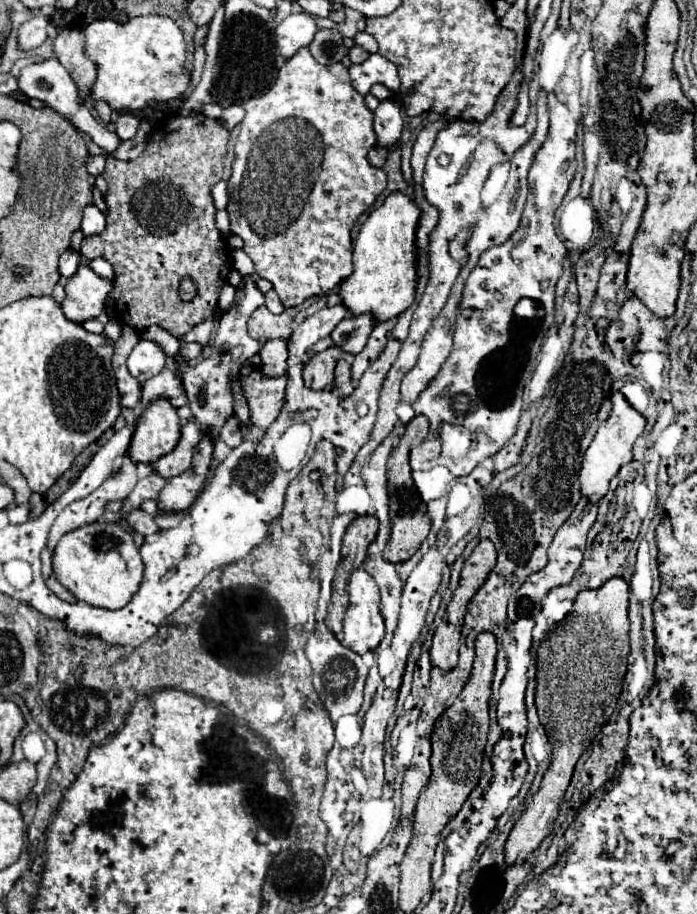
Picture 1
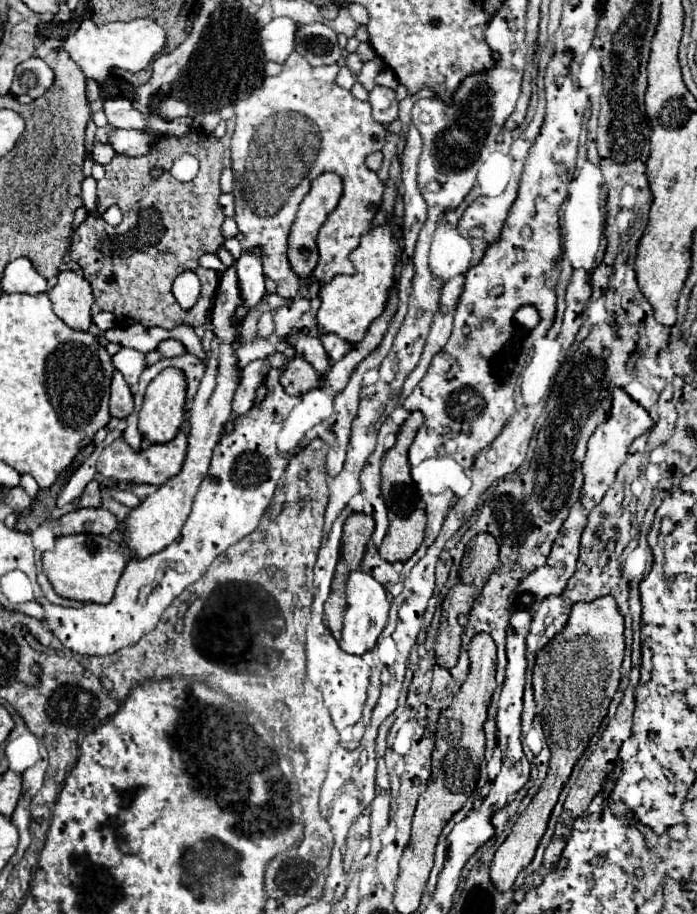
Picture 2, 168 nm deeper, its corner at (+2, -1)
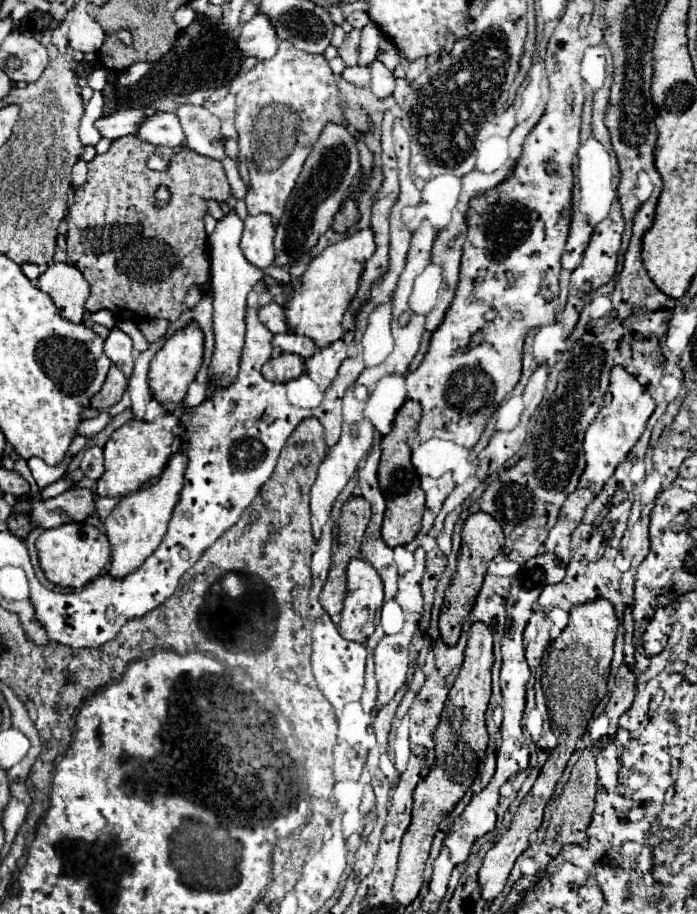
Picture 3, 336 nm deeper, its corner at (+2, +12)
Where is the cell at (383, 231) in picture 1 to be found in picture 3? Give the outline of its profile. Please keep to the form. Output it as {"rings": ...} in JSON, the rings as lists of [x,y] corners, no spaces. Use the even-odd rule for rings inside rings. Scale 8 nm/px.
{"rings":[[[371,228],[359,230],[351,234],[349,238],[327,246],[305,270],[301,276],[301,290],[293,292],[285,306],[285,316],[289,326],[295,330],[295,334],[309,336],[317,342],[319,348],[329,346],[331,342],[337,342],[343,338],[343,314],[347,312],[347,306],[351,304],[351,298],[355,298],[359,290],[359,280],[363,274],[363,262],[375,254],[375,232]]]}

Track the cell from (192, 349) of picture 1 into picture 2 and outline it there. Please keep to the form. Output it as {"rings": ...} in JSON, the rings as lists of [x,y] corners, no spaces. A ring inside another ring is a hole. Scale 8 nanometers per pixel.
{"rings":[[[167,339],[167,341],[161,341],[161,343],[157,345],[157,351],[159,351],[163,357],[175,357],[175,355],[183,355],[185,347],[183,347],[183,343],[179,343],[179,341],[175,341],[175,339]]]}

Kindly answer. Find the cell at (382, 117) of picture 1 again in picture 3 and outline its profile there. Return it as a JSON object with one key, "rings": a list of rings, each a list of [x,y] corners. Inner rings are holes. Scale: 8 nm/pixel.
{"rings":[[[373,62],[371,66],[371,90],[377,98],[389,98],[395,88],[395,76],[391,70],[387,70],[381,62]]]}

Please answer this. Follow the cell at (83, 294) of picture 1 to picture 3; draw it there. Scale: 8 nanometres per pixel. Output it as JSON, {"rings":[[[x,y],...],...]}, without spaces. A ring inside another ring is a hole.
{"rings":[[[53,262],[37,278],[37,286],[51,296],[63,318],[79,324],[85,312],[85,300],[89,298],[89,284],[81,270],[67,262]]]}

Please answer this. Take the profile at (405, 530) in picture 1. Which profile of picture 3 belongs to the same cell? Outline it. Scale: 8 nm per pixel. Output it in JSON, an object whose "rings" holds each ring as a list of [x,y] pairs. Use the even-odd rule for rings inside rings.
{"rings":[[[407,400],[401,406],[401,410],[397,412],[391,434],[387,434],[381,440],[383,454],[381,454],[381,464],[379,464],[379,484],[381,484],[385,500],[387,500],[381,536],[383,536],[385,544],[391,548],[409,544],[421,530],[421,518],[423,518],[423,510],[425,510],[425,494],[419,486],[419,476],[411,464],[411,448],[409,447],[409,434],[417,430],[419,418],[421,418],[419,402]]]}

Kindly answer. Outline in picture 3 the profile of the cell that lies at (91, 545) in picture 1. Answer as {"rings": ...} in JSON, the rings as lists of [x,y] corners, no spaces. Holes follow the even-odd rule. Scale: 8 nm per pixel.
{"rings":[[[63,524],[59,528],[45,530],[37,542],[37,552],[39,552],[39,564],[47,576],[49,582],[63,586],[63,588],[81,588],[93,582],[111,562],[111,544],[107,536],[95,528],[93,524]]]}

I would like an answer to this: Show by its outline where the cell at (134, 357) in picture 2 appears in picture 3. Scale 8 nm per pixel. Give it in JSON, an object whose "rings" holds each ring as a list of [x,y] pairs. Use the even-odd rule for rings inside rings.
{"rings":[[[117,328],[111,330],[105,340],[105,354],[127,378],[133,374],[133,340],[125,332]]]}

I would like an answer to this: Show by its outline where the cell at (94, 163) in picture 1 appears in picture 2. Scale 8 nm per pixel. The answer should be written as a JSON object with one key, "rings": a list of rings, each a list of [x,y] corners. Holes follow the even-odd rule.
{"rings":[[[95,143],[93,145],[93,159],[101,165],[107,165],[115,157],[115,149],[109,143]]]}

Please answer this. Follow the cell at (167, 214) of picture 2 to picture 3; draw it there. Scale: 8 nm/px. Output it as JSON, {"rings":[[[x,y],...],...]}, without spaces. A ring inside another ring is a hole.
{"rings":[[[123,136],[115,142],[111,142],[109,150],[103,154],[103,156],[95,156],[89,164],[89,174],[87,174],[87,182],[83,188],[79,188],[75,192],[75,202],[73,206],[69,208],[67,212],[67,224],[69,224],[69,232],[67,232],[67,264],[73,264],[77,266],[85,280],[89,282],[91,286],[91,296],[87,298],[85,302],[85,308],[89,312],[97,312],[101,308],[109,308],[115,316],[115,320],[133,320],[133,322],[141,322],[141,320],[147,320],[147,318],[165,318],[169,322],[175,322],[179,316],[181,316],[181,306],[183,306],[183,298],[187,296],[189,288],[191,286],[197,286],[201,292],[207,290],[209,286],[209,268],[211,268],[211,262],[209,262],[209,254],[207,254],[207,234],[205,234],[205,226],[203,226],[203,218],[205,214],[209,212],[207,208],[207,202],[209,200],[217,200],[217,204],[223,204],[227,202],[227,198],[231,196],[229,192],[229,184],[227,184],[227,176],[225,176],[225,170],[223,170],[223,164],[219,160],[213,160],[213,158],[207,158],[207,156],[201,156],[201,154],[195,154],[193,150],[187,150],[187,144],[179,144],[175,148],[167,148],[167,146],[157,146],[153,148],[151,144],[139,140],[137,136]],[[155,150],[155,154],[159,154],[161,158],[165,158],[169,162],[167,170],[163,172],[155,172],[155,170],[149,170],[145,160],[147,156]],[[165,186],[169,190],[169,200],[165,206],[155,206],[155,192]]]}

